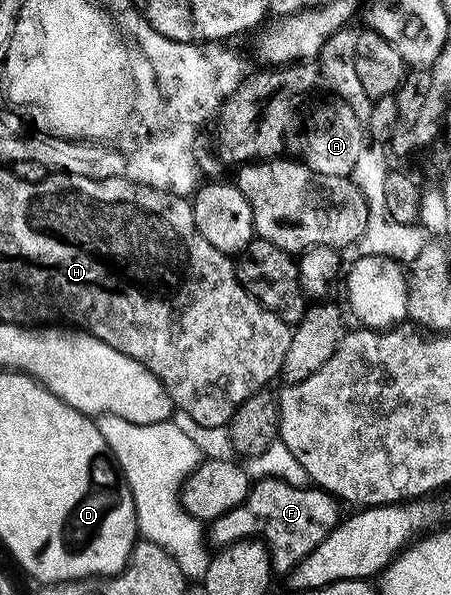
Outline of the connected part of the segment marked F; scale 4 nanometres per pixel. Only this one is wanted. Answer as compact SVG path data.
M259 478L238 506L208 523L207 538L220 548L256 536L268 551L270 567L285 576L337 527L337 506L338 499L312 484L293 486L281 478Z

